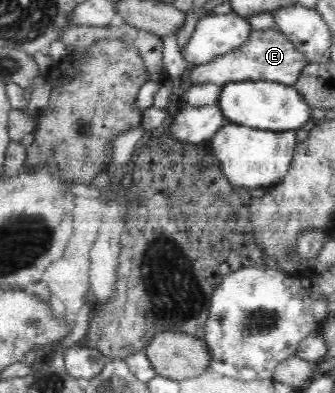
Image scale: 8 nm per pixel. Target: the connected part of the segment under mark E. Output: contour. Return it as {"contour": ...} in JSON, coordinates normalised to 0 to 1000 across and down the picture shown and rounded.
{"contour":[[[827,61],[797,76],[749,79],[725,115],[654,142],[621,160],[579,168],[555,206],[534,209],[531,229],[564,216],[594,216],[594,211],[642,211],[666,219],[684,206],[707,211],[728,204],[791,204],[875,219],[890,209],[893,191],[901,191],[925,165],[919,142],[884,120]]]}

